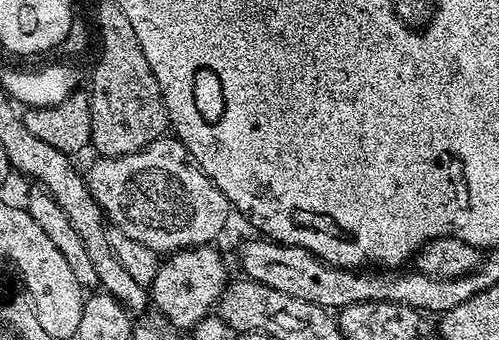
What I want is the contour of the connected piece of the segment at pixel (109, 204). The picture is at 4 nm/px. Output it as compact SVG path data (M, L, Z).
M175 137L155 139L138 153L117 159L100 157L86 171L90 193L103 209L107 222L119 234L130 237L157 253L185 251L187 247L215 244L228 223L230 204L192 161L192 156Z

